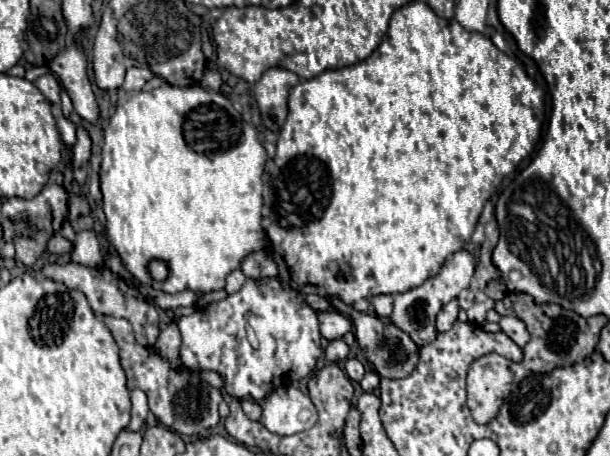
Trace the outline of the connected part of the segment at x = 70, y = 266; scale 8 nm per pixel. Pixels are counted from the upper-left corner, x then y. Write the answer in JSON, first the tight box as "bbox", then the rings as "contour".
{"bbox":[41,263,159,347],"contour":[[[47,263],[41,269],[41,277],[59,281],[63,285],[67,285],[69,289],[79,289],[85,293],[91,309],[95,311],[95,315],[109,315],[109,317],[123,317],[133,325],[135,331],[135,339],[137,343],[141,343],[143,347],[153,347],[157,337],[159,337],[159,313],[155,309],[155,305],[143,297],[137,287],[127,285],[123,279],[115,277],[107,267],[103,269],[93,269],[87,265],[79,265],[79,263],[65,263],[65,265],[57,265],[57,263]]]}

